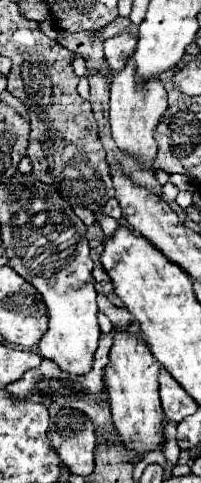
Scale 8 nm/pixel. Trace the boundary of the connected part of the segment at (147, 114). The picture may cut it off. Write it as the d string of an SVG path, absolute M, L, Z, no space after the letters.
M134 57L128 59L124 69L114 77L110 85L110 125L112 125L112 137L118 143L122 151L128 151L136 159L140 159L146 165L152 165L156 157L156 125L166 109L166 91L162 87L162 81L158 77L152 77L144 83L144 93L136 91L136 61Z

